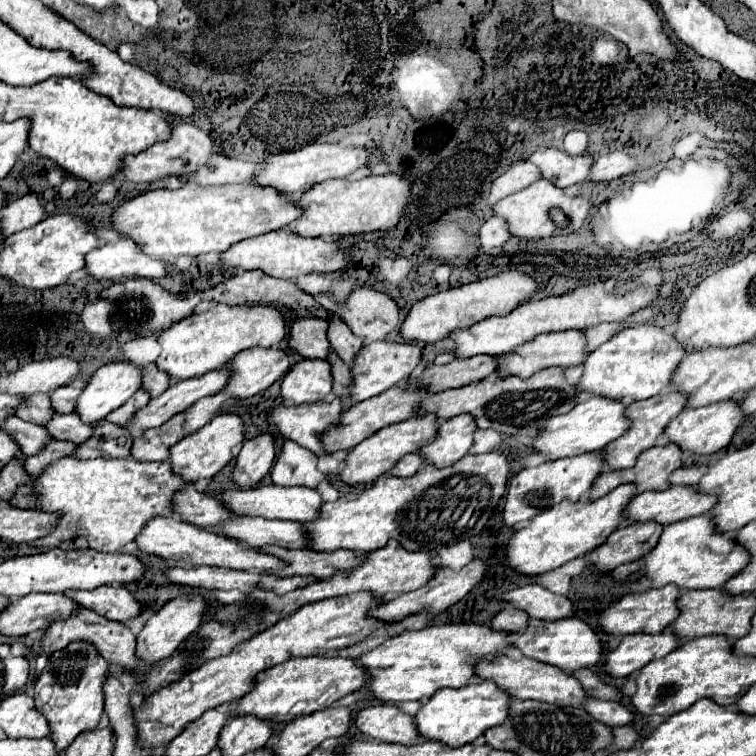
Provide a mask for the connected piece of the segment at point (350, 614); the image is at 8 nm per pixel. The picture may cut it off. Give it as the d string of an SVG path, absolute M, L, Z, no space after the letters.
M358 591L350 595L340 595L340 597L330 597L330 599L308 603L300 607L298 611L294 611L292 615L280 619L276 625L268 627L266 631L240 643L232 653L210 659L198 669L192 669L178 683L152 693L142 703L142 709L134 711L140 743L144 745L148 741L156 747L156 745L172 741L188 723L202 717L204 711L218 707L226 701L244 697L256 685L258 673L266 671L268 667L274 667L276 663L282 663L284 659L326 655L328 651L346 649L360 641L366 641L374 631L394 625L394 623L384 623L380 619L374 619L368 613L380 607L382 603L384 599L372 595L370 591Z

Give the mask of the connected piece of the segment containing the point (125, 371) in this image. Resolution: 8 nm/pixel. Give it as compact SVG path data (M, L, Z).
M132 361L106 363L88 381L86 389L80 395L80 401L76 403L76 413L80 413L80 417L86 423L94 423L94 421L104 419L108 413L122 407L136 391L142 389L142 375L144 375L144 369L138 363L132 363Z

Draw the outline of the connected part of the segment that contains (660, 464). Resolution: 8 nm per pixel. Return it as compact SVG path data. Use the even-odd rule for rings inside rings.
M676 443L652 447L644 451L644 455L640 455L634 467L602 473L592 485L588 499L600 499L622 483L636 483L638 493L670 487L668 477L684 465L684 455L684 449L680 449Z

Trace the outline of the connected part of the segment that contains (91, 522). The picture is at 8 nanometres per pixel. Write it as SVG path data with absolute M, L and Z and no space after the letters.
M60 459L48 465L44 477L34 483L42 497L40 509L62 513L56 531L34 545L62 547L62 549L96 549L104 553L118 553L132 543L148 521L170 515L174 509L174 495L182 491L188 481L172 471L170 463L146 463L128 459Z

